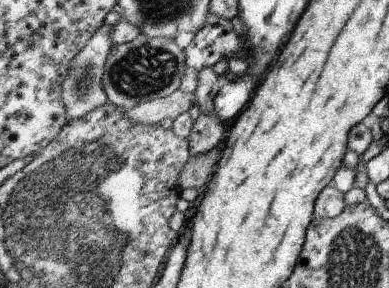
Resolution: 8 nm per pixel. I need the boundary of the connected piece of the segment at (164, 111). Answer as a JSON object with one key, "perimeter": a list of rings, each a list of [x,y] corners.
{"perimeter":[[[178,88],[167,97],[148,101],[135,107],[124,108],[124,112],[135,123],[160,125],[160,122],[166,120],[166,118],[175,119],[182,113],[188,113],[188,110],[194,106],[196,101],[195,93],[185,93]]]}

